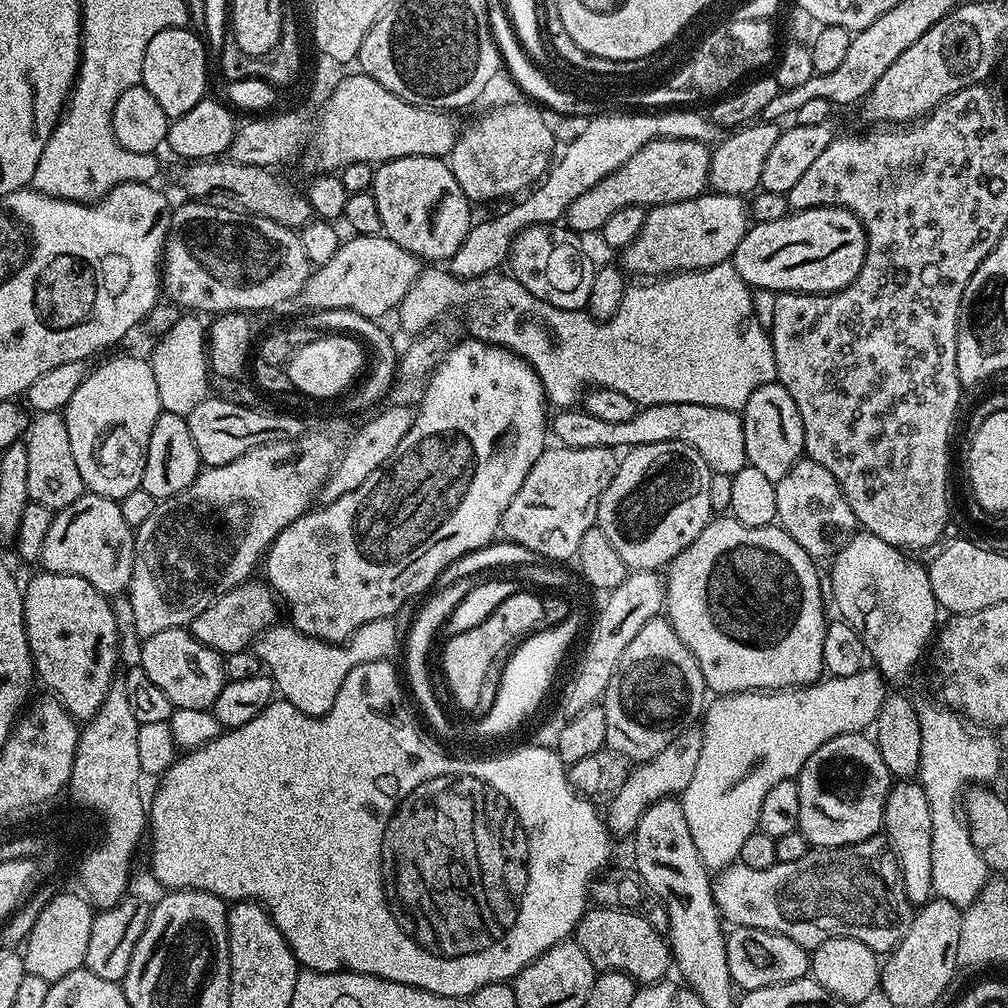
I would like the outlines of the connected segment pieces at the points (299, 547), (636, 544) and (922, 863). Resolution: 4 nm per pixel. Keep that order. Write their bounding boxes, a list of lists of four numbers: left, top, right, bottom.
[[262,339,550,644],[596,440,714,572],[883,782,933,906]]

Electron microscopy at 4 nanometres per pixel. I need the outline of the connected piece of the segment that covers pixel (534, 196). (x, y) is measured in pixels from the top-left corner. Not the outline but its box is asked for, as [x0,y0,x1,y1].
[446,108,724,280]

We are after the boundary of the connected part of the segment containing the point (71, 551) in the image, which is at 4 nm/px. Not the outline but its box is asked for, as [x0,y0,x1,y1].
[39,491,136,598]

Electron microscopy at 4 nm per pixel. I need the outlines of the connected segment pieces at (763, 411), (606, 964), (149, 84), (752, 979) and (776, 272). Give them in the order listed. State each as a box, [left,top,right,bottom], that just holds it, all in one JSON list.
[[742,382,805,480],[574,906,670,985],[142,27,208,118],[726,927,810,992],[730,208,868,296]]

